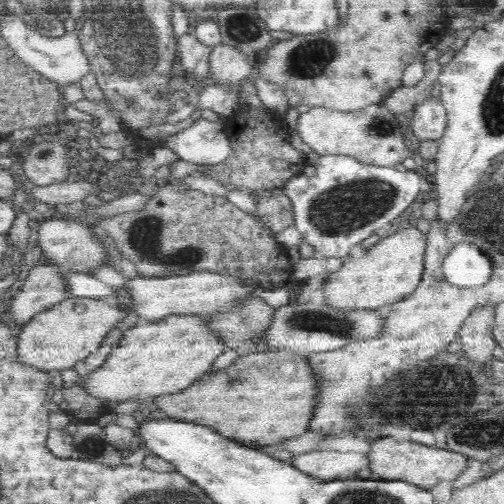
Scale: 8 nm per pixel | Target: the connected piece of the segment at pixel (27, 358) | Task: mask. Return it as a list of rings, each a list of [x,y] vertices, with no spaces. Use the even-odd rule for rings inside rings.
[[[72,295],[46,312],[40,312],[23,326],[17,342],[20,361],[40,371],[62,371],[74,367],[100,348],[106,336],[109,336],[116,326],[120,326],[120,322],[127,318],[127,315],[116,300]]]

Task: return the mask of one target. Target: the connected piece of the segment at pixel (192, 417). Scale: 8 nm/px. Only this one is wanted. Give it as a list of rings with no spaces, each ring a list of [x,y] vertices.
[[[278,349],[277,351],[239,355],[228,368],[205,373],[188,388],[170,392],[170,394],[158,394],[147,400],[154,402],[158,409],[166,412],[166,416],[210,425],[232,441],[254,448],[262,448],[265,445],[274,445],[276,442],[292,439],[292,436],[305,434],[306,424],[310,420],[312,404],[314,404],[312,402],[314,384],[315,380],[303,357],[291,354],[288,350]]]

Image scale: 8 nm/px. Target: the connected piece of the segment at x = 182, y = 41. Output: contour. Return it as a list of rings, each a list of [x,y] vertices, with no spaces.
[[[182,34],[178,38],[178,48],[179,56],[178,63],[183,66],[180,69],[184,69],[185,72],[189,71],[197,75],[201,80],[207,81],[209,76],[209,62],[212,52],[212,46],[204,44],[199,38],[194,34]]]

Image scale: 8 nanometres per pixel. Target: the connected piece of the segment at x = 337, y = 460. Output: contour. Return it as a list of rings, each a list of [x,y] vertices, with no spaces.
[[[315,449],[307,454],[295,455],[293,458],[293,465],[296,468],[322,480],[352,477],[369,464],[369,454],[361,451]]]

